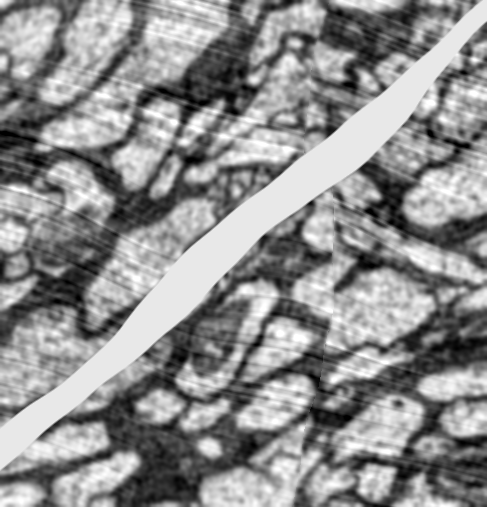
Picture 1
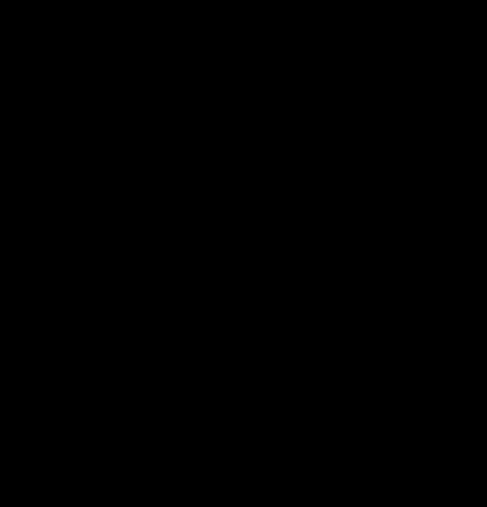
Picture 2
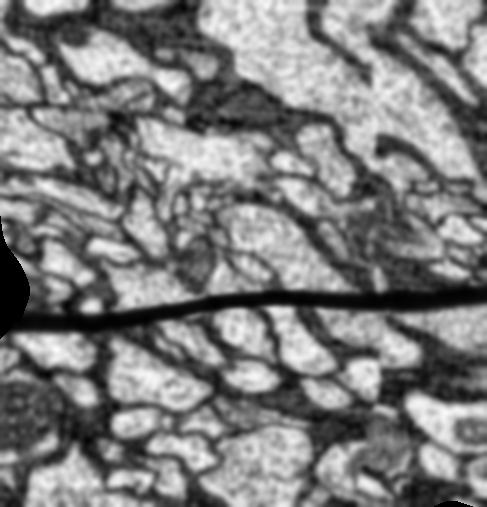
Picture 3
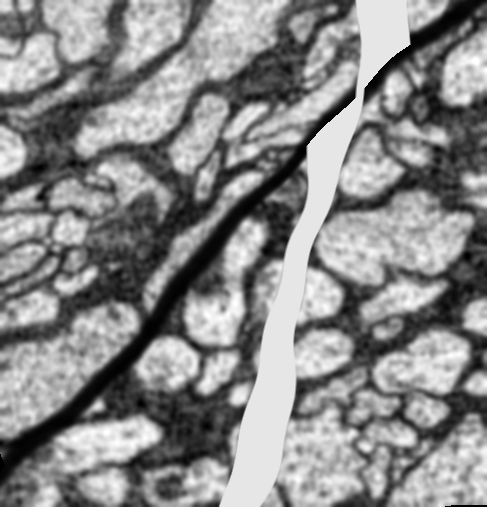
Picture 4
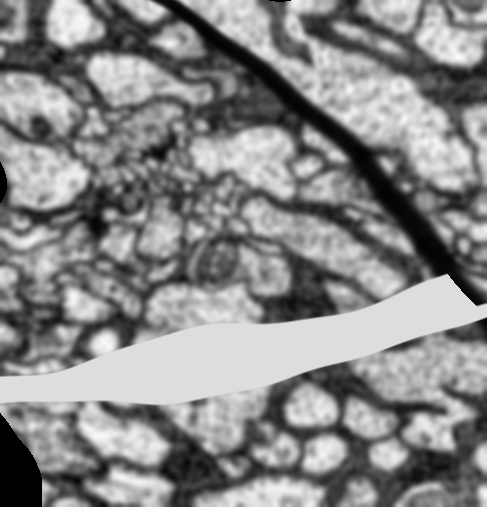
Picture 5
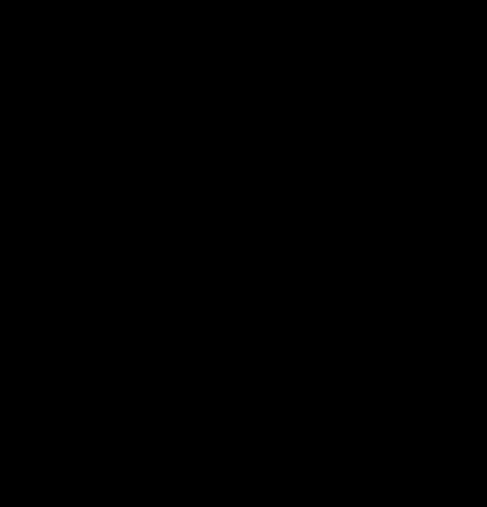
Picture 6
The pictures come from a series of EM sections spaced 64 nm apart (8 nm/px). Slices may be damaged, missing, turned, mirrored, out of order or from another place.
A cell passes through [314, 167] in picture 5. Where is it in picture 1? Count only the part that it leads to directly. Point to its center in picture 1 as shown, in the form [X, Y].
[195, 125]

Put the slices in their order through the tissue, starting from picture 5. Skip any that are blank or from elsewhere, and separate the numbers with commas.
5, 3, 4, 1

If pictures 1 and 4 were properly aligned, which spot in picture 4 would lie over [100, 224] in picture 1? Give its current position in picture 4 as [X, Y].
[150, 221]

